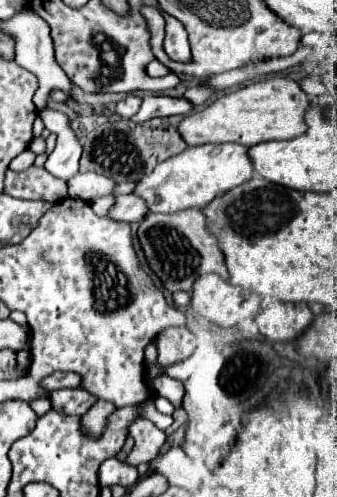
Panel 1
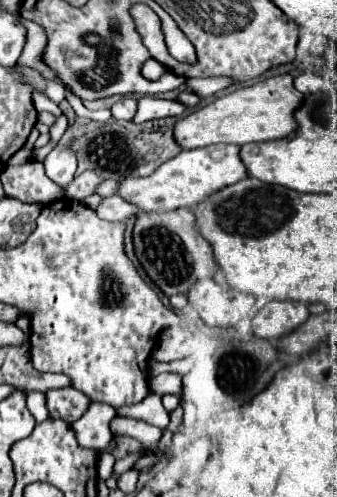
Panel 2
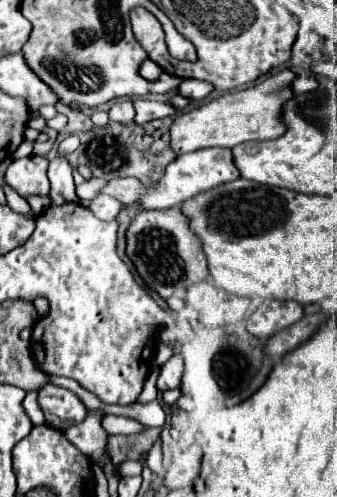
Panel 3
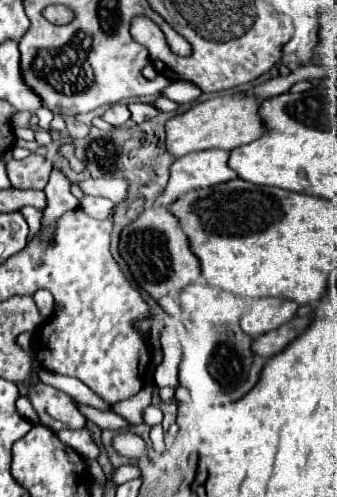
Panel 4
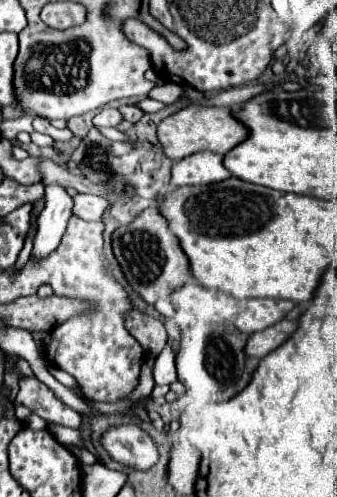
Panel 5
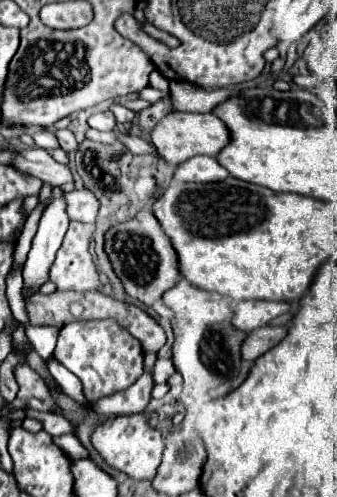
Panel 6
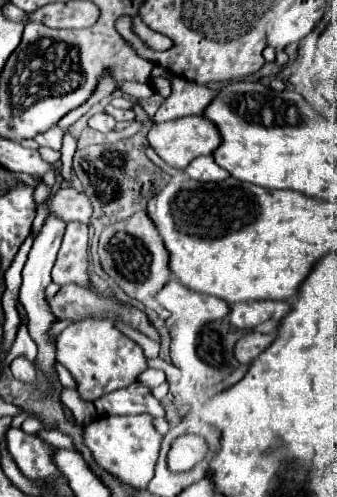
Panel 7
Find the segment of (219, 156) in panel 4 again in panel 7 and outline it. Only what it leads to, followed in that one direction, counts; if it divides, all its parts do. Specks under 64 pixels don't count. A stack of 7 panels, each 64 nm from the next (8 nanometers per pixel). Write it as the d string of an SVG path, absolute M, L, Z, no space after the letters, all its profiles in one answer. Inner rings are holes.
M200 156L200 158L194 158L186 168L184 168L184 174L192 180L200 180L200 182L220 182L220 180L226 180L230 174L220 168L212 156Z

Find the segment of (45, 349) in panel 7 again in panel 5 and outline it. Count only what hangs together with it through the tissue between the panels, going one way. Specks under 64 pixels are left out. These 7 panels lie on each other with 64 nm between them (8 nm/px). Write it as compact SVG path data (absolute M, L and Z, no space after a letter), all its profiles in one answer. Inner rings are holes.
M60 184L46 186L46 204L38 218L38 232L34 238L32 256L42 258L48 252L56 250L60 244L60 234L64 234L64 226L68 216L72 216L74 200Z

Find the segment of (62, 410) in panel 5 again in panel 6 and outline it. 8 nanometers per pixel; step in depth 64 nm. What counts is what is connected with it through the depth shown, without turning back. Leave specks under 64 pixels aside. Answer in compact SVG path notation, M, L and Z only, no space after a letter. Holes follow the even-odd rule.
M22 364L16 368L16 378L18 378L18 396L6 406L6 416L10 416L14 410L20 408L32 408L38 412L52 412L58 414L58 404L54 402L44 378L34 372L28 364Z

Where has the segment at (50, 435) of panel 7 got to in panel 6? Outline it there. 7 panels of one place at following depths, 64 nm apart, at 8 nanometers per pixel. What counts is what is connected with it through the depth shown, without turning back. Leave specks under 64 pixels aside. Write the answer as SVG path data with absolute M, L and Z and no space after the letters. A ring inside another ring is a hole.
M56 436L54 440L70 458L88 458L88 450L80 444L76 436Z

